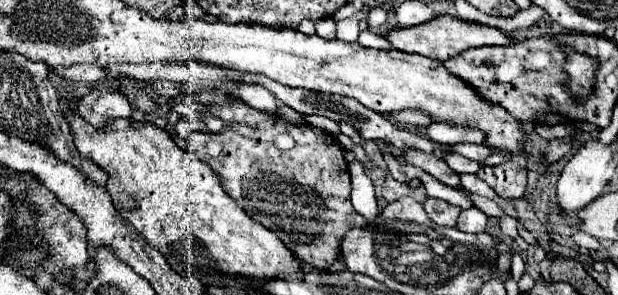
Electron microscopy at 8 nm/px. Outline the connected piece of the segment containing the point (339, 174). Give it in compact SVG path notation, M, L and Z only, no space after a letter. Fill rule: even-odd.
M201 88L199 92L191 94L197 102L209 106L207 110L215 116L219 116L225 124L245 124L255 128L257 132L247 138L241 136L235 130L221 130L219 134L191 134L185 150L193 156L197 156L201 162L209 164L213 168L213 172L217 172L221 184L225 186L225 192L229 192L229 196L261 226L269 228L271 232L277 234L277 238L305 264L309 264L315 270L329 270L331 264L335 262L337 256L337 246L341 242L341 236L349 230L349 228L363 228L367 224L367 220L355 212L355 208L351 206L351 178L349 178L349 170L347 170L347 162L343 158L343 150L341 146L333 140L333 136L329 136L327 132L301 124L301 126L293 126L289 122L285 122L281 116L277 114L265 114L259 110L253 110L251 106L243 104L241 100L237 100L237 104L225 104L223 92L221 90L207 90ZM279 134L289 134L295 138L295 148L291 150L279 150L275 148L273 140Z

